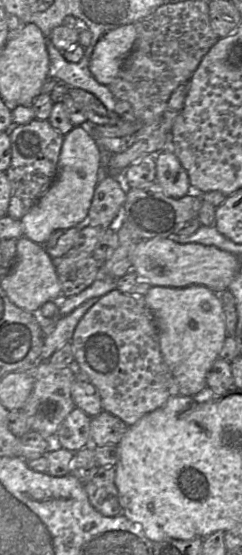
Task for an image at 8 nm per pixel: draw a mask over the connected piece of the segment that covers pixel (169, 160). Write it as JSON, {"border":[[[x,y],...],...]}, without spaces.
{"border":[[[171,149],[158,152],[155,163],[155,182],[167,196],[179,199],[190,194],[188,174]]]}

